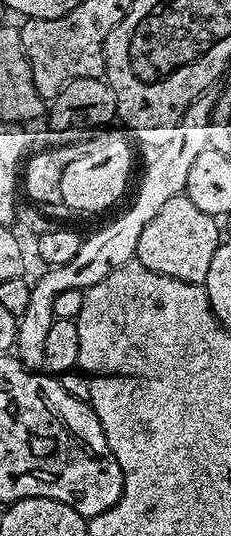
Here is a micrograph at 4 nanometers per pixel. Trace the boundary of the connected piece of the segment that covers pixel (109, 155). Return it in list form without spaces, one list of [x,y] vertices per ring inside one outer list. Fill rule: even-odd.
[[[101,131],[96,134],[97,137],[94,139],[93,142],[88,142],[88,144],[85,145],[85,150],[83,151],[83,155],[79,159],[74,159],[73,162],[71,162],[70,165],[65,168],[63,171],[63,180],[59,183],[59,191],[61,192],[61,205],[64,206],[64,208],[74,209],[77,213],[101,213],[104,211],[104,209],[109,209],[112,207],[113,204],[116,203],[117,200],[120,199],[121,196],[125,193],[125,188],[129,185],[129,176],[133,173],[133,149],[131,146],[129,146],[129,141],[127,138],[124,137],[126,134],[124,132],[121,133],[105,133],[109,131]]]

